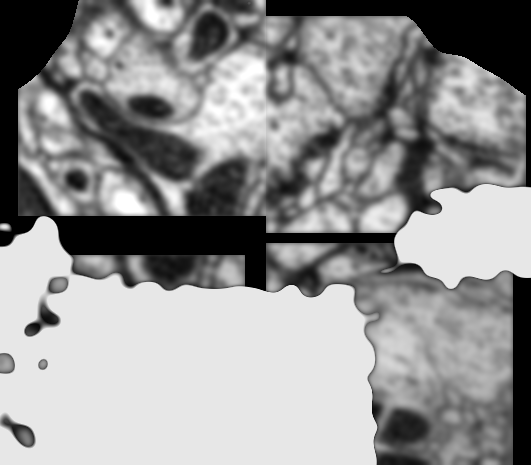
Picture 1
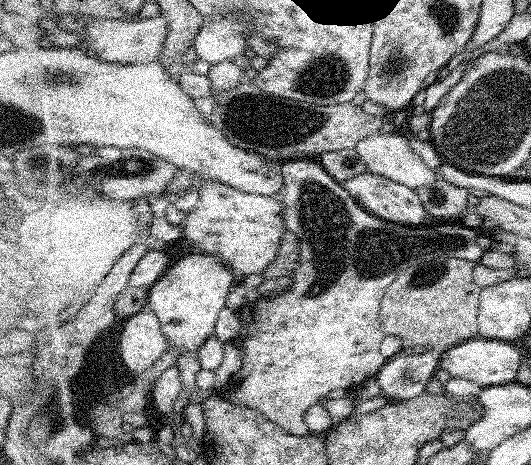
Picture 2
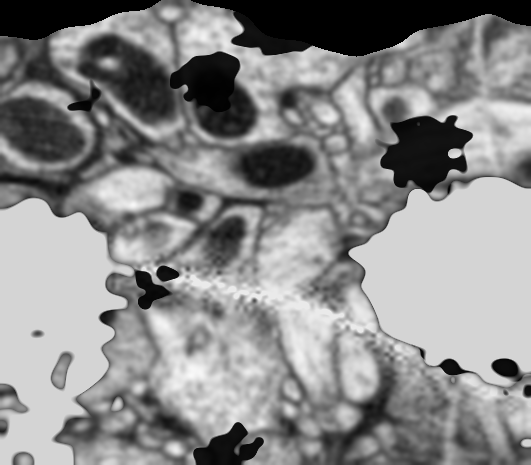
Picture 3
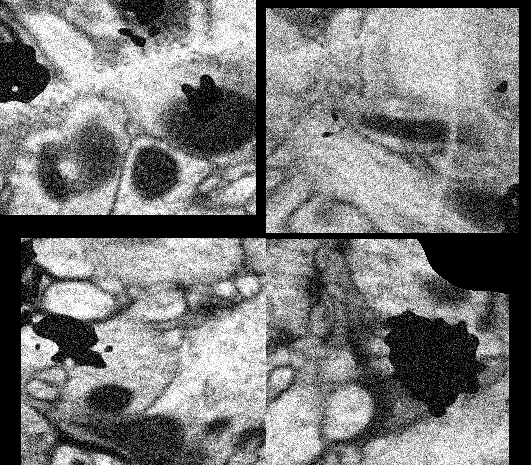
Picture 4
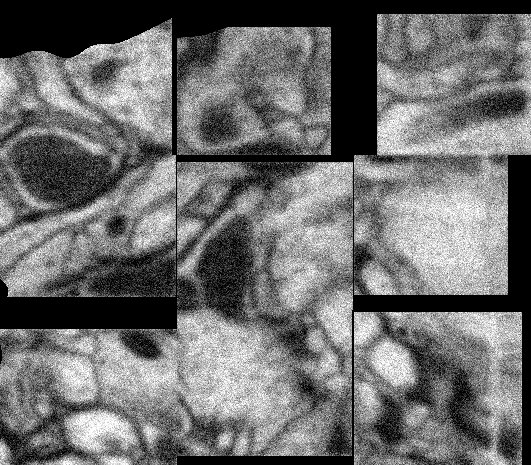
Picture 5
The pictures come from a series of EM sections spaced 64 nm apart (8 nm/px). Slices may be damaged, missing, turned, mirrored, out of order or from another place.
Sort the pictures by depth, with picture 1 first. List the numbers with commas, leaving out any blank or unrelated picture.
1, 5, 2, 4, 3

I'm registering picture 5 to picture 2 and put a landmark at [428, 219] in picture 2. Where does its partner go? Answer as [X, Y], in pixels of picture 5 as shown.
[126, 254]

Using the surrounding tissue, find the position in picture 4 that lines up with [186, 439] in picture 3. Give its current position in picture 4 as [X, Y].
[232, 298]

